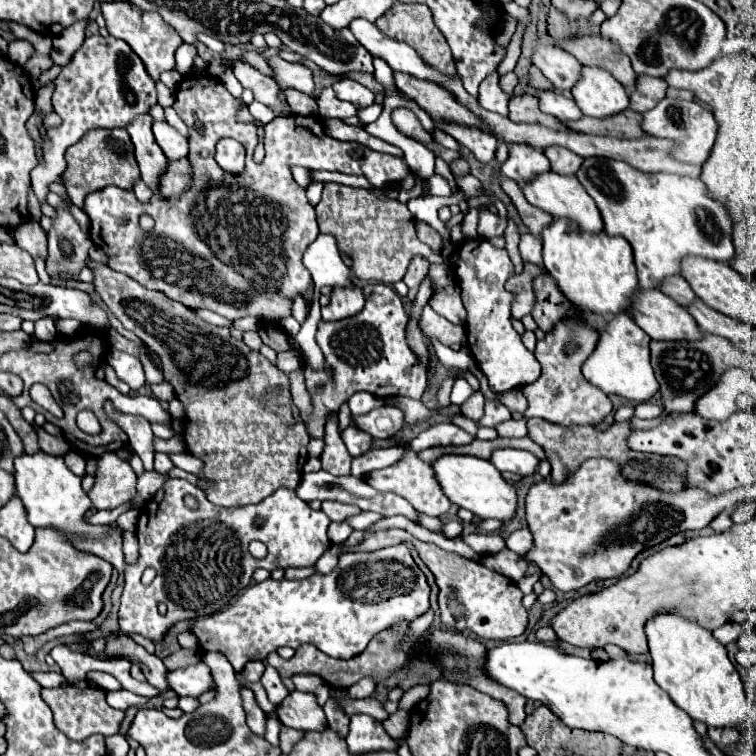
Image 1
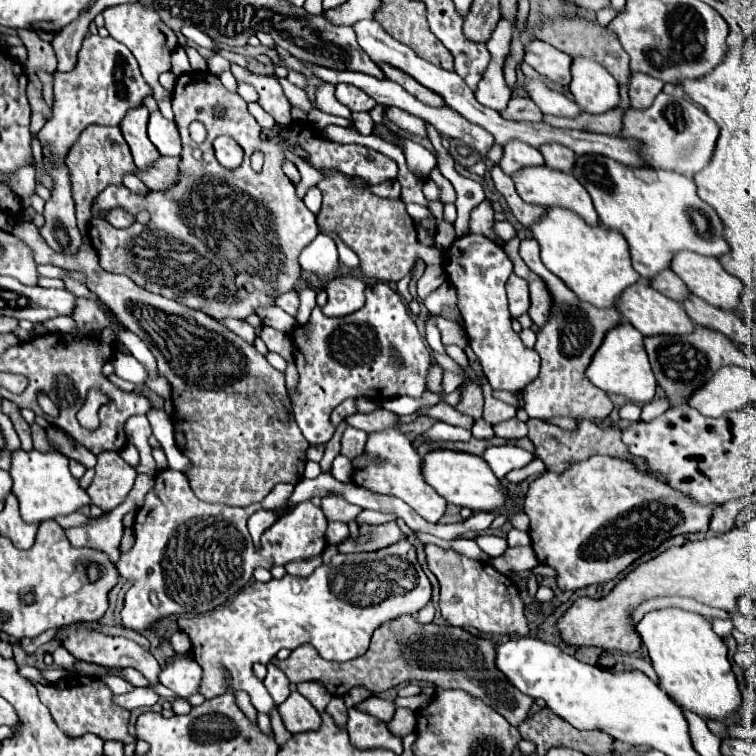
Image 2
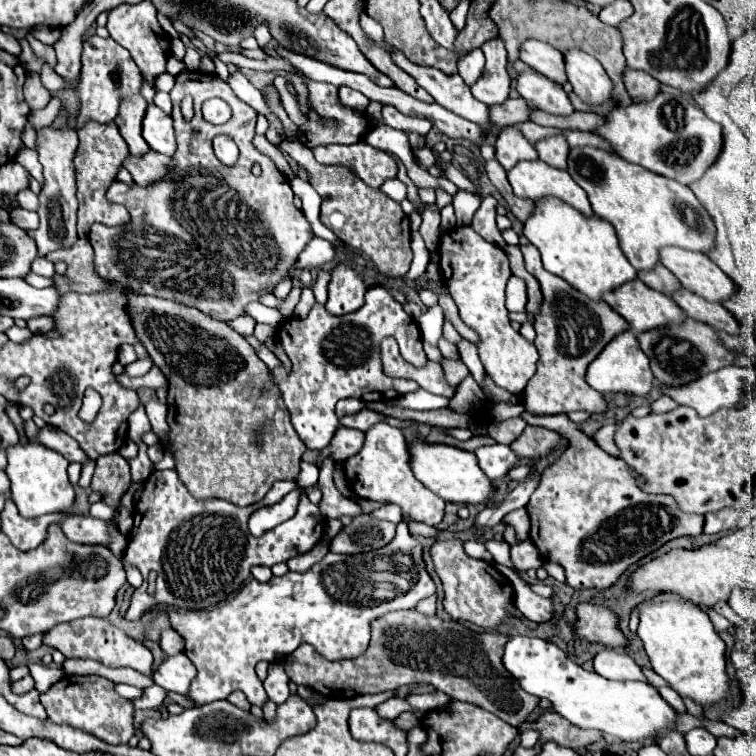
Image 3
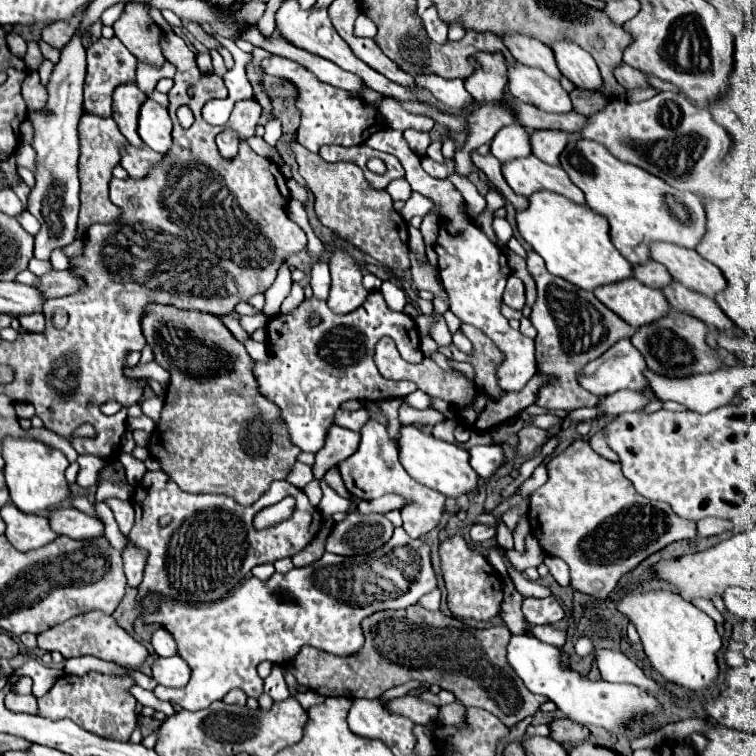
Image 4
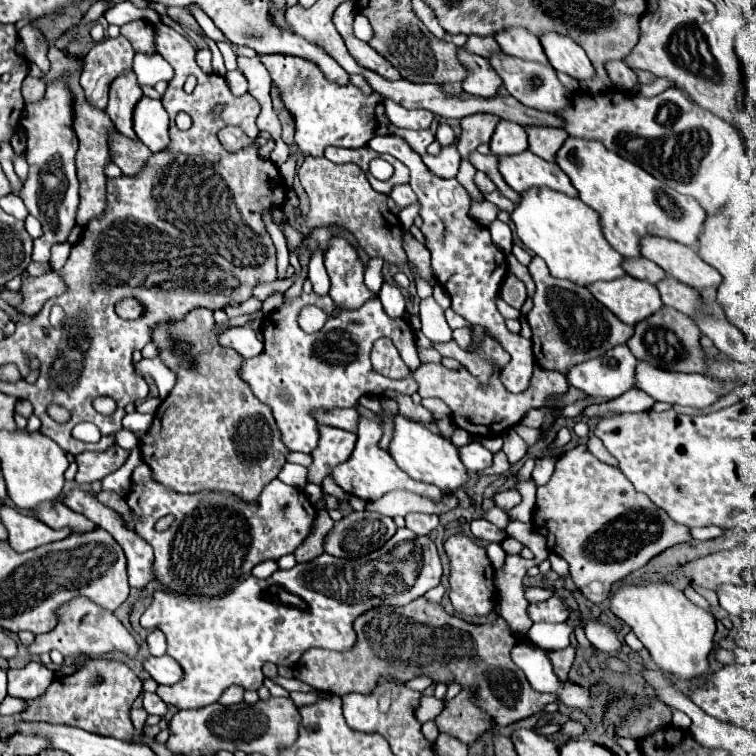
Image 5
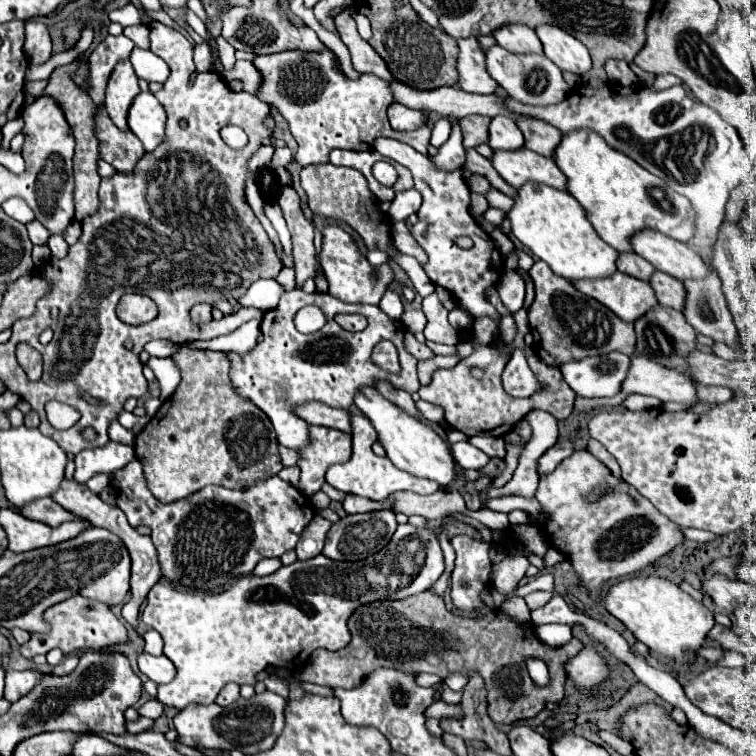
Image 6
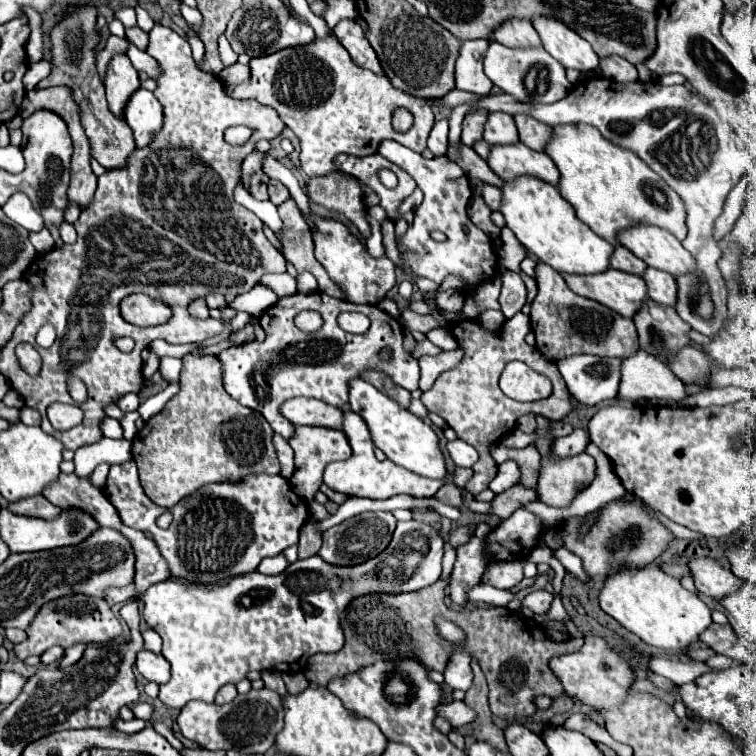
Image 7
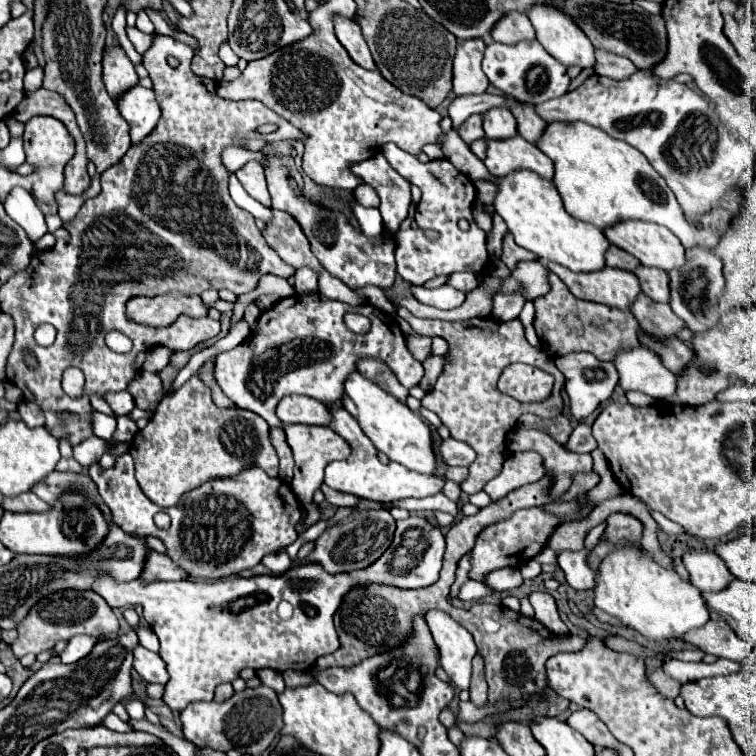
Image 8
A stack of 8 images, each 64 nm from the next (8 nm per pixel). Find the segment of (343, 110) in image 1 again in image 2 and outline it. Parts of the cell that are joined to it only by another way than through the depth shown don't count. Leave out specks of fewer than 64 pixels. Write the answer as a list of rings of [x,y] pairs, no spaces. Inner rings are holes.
[[[320,84],[320,86],[318,86],[314,104],[316,104],[318,110],[322,110],[322,112],[326,112],[326,114],[350,118],[350,108],[336,100],[336,96],[334,96],[334,86],[332,86],[332,84]]]

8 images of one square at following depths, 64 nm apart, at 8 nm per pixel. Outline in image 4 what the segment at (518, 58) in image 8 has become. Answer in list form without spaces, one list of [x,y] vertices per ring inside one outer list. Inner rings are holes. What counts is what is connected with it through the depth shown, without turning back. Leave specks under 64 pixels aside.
[[[508,62],[508,88],[510,92],[526,104],[532,104],[544,112],[572,112],[572,102],[568,92],[558,80],[540,72],[538,68],[524,66],[520,62]]]

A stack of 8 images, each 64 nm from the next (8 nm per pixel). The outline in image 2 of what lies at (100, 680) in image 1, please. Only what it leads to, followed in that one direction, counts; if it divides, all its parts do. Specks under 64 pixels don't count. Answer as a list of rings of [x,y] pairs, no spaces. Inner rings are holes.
[[[102,675],[99,677],[108,686],[113,694],[124,694],[124,692],[130,692],[132,686],[128,682],[124,682],[122,678],[116,676]]]

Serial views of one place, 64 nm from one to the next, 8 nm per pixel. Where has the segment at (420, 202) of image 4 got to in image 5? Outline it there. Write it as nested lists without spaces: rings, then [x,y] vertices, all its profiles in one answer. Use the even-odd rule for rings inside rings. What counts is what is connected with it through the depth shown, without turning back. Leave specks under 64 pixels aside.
[[[414,202],[414,204],[406,206],[406,208],[402,208],[400,214],[398,214],[398,218],[400,218],[402,224],[404,224],[404,228],[410,228],[416,216],[420,216],[420,202]]]

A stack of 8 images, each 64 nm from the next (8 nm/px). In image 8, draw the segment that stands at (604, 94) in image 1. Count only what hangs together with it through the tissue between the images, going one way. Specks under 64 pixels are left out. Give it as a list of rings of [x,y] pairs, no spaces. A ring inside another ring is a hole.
[[[534,6],[528,10],[528,18],[536,30],[536,40],[544,44],[548,54],[556,56],[564,66],[594,68],[596,56],[592,42],[564,12],[550,6]]]

